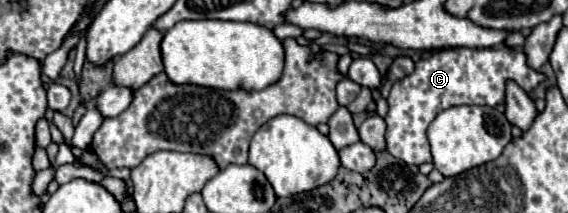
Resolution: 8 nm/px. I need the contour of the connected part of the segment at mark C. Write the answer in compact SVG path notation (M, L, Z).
M511 47L501 49L453 48L433 53L425 61L415 63L415 71L393 83L387 103L387 151L407 165L431 163L427 127L437 113L455 105L501 105L505 103L507 81L515 81L523 91L531 93L547 77L527 65L527 55Z

